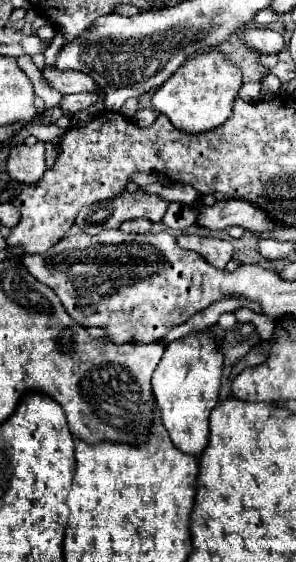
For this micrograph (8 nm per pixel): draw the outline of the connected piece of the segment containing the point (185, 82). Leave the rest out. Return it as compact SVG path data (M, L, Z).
M206 53L206 55L198 55L196 59L186 61L162 87L158 87L152 95L152 105L158 113L170 117L172 125L184 133L196 135L196 133L206 133L212 129L218 129L230 115L232 115L232 105L238 97L238 91L242 87L242 73L240 69L236 69L234 65L228 65L228 59L222 53Z

